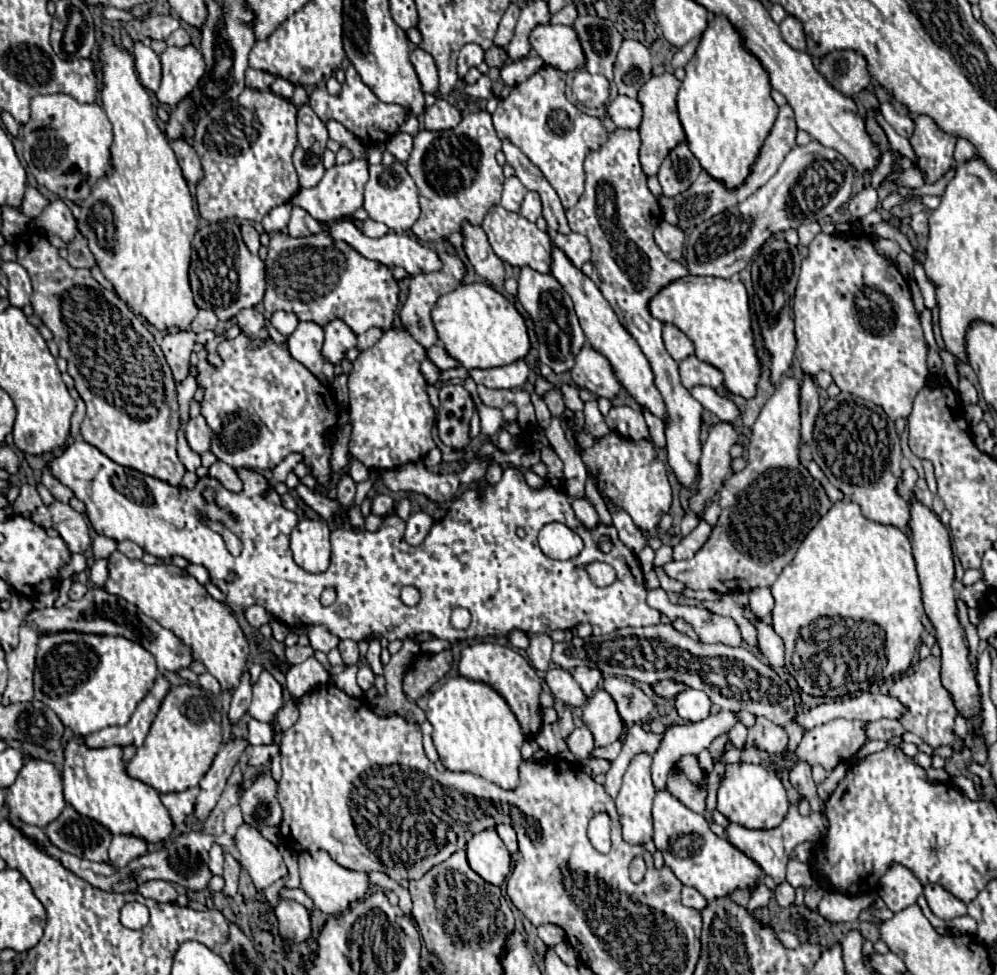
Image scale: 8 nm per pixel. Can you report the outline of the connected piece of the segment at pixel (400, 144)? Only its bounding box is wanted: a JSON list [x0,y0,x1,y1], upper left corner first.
[386,132,412,162]

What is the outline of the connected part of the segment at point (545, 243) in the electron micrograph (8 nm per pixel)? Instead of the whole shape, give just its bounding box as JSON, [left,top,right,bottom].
[484,208,552,274]

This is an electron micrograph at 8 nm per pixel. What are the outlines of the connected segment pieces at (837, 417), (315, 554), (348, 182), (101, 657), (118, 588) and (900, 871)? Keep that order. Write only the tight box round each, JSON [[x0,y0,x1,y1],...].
[[810,392,910,536],[292,520,330,574],[292,160,368,222],[34,632,156,736],[104,552,248,690],[878,864,922,912]]

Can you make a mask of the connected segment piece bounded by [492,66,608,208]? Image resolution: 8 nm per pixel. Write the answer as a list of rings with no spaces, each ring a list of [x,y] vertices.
[[[542,66],[534,76],[530,76],[526,82],[518,84],[516,88],[512,88],[512,92],[508,94],[508,98],[502,98],[496,112],[492,114],[492,122],[496,128],[496,134],[500,140],[508,140],[514,146],[518,146],[528,158],[530,162],[540,168],[540,172],[546,176],[546,180],[550,182],[550,186],[558,192],[562,206],[564,208],[572,208],[578,198],[584,192],[584,158],[588,152],[598,150],[602,144],[606,144],[608,140],[608,132],[602,124],[600,118],[588,116],[584,112],[580,112],[568,98],[566,98],[566,74],[554,66]]]

